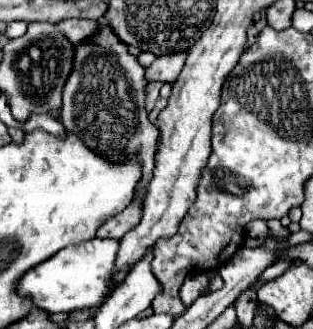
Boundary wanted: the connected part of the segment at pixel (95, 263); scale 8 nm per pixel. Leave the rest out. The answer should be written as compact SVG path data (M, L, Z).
M90 239L82 245L70 245L62 251L58 251L48 261L36 265L36 269L30 269L18 283L20 295L30 295L34 305L48 311L48 313L72 313L76 309L86 307L98 307L106 297L112 295L112 291L124 281L124 277L130 273L130 265L116 269L116 253L118 253L120 241L116 239Z

